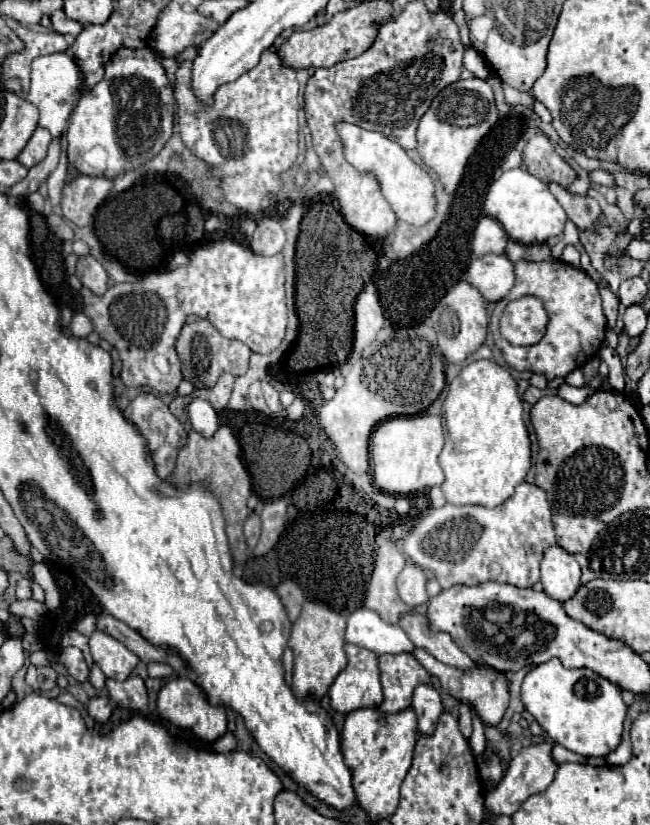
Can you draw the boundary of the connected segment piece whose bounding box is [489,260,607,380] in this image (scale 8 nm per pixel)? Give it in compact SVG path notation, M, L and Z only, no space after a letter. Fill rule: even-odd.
M517 262L515 264L515 286L511 288L511 292L497 302L495 310L493 310L493 316L491 316L491 332L493 332L493 338L495 338L495 344L501 348L507 364L519 372L523 370L529 370L533 374L543 374L547 380L553 380L557 376L567 376L569 372L577 370L577 368L583 368L593 356L599 354L603 342L605 342L605 330L607 330L607 318L605 318L605 312L603 312L603 306L601 306L601 296L599 296L599 290L595 286L595 282L583 274L581 270L569 266L569 264L563 264L563 262ZM525 294L533 294L537 296L543 304L545 304L545 310L549 312L549 326L547 326L547 334L543 336L543 340L539 344L533 344L533 346L511 346L501 334L499 334L499 316L503 312L503 308L515 300L515 298L521 298Z

